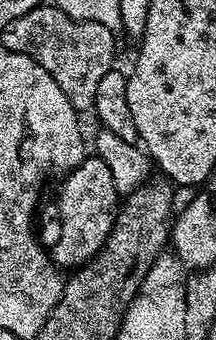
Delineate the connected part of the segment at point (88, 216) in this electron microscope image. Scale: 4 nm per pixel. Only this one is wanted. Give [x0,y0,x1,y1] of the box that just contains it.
[52,156,120,268]

